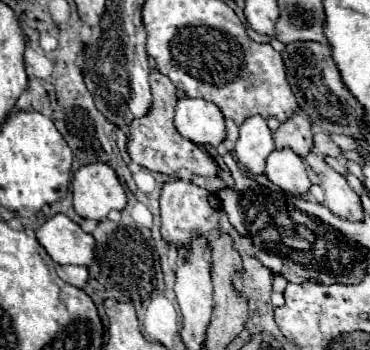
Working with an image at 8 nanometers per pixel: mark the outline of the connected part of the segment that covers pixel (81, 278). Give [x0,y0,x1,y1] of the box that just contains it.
[56,265,88,287]

